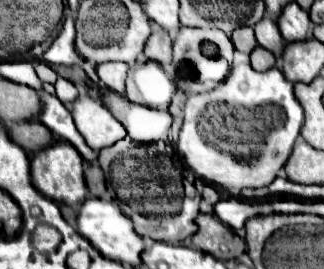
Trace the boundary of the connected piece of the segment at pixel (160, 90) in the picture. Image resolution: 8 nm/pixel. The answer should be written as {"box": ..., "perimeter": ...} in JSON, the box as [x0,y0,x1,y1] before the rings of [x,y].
{"box":[126,62,185,148],"perimeter":[[[142,62],[140,66],[128,70],[126,78],[126,98],[134,104],[142,104],[154,110],[168,110],[173,116],[171,126],[175,148],[178,142],[180,128],[183,124],[183,107],[185,104],[170,104],[174,96],[176,84],[166,76],[160,64]]]}

